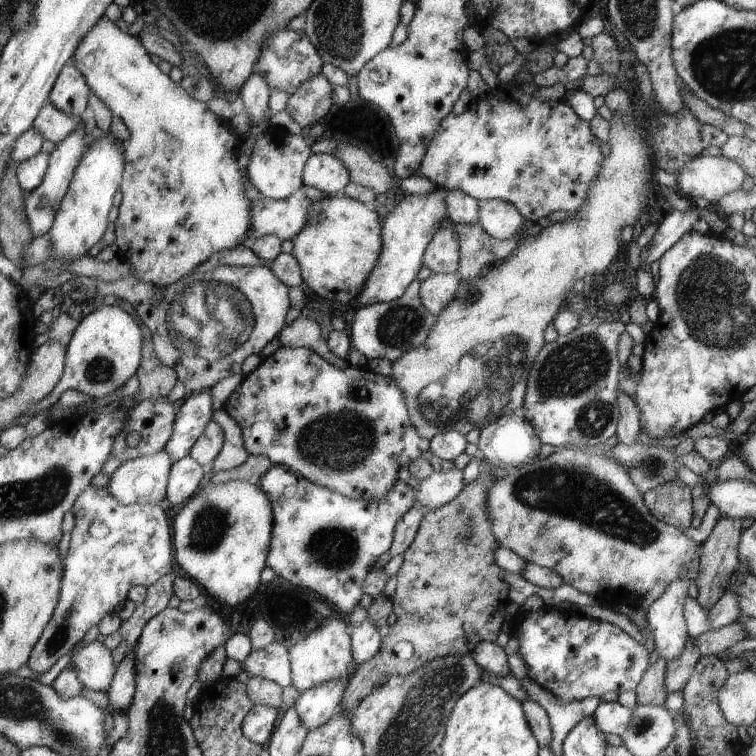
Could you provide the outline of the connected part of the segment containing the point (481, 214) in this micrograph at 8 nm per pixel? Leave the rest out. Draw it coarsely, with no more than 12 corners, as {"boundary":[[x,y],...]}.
{"boundary":[[479,201],[477,223],[500,240],[530,226],[513,204]]}

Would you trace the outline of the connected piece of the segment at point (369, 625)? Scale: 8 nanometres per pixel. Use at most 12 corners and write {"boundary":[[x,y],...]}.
{"boundary":[[368,618],[353,630],[353,659],[368,662],[384,636]]}

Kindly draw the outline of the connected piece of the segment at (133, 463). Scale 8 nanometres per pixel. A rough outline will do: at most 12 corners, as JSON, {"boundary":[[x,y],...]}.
{"boundary":[[166,449],[122,463],[105,489],[123,505],[160,503],[173,457]]}

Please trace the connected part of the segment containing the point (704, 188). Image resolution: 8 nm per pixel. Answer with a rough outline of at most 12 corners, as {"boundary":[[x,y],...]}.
{"boundary":[[723,155],[697,156],[672,174],[692,202],[712,203],[748,176]]}

